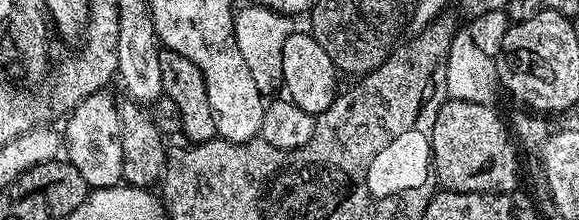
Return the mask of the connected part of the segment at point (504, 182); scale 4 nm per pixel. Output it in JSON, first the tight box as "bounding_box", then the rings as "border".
{"bounding_box":[431,99,521,192],"border":[[[446,99],[445,105],[439,110],[439,118],[435,118],[435,126],[431,134],[432,175],[441,183],[446,192],[516,192],[517,171],[521,164],[517,161],[518,145],[507,127],[506,121],[501,121],[498,109],[491,104],[479,102],[463,102],[462,100]]]}

